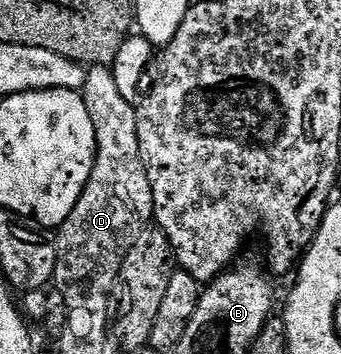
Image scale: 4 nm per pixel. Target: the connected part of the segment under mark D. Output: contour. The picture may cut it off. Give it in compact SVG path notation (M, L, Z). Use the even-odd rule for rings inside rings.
M104 65L91 66L87 69L85 84L81 88L81 96L87 105L88 114L97 132L98 155L94 158L92 176L68 220L63 226L57 227L58 263L54 273L53 285L65 294L69 313L82 326L90 326L94 322L94 309L102 306L106 298L94 294L86 286L78 282L110 282L121 272L122 262L126 253L132 248L133 242L144 229L145 218L151 217L153 206L152 188L149 187L148 176L140 156L140 140L137 136L137 114L135 105L130 104L118 91L112 68Z

